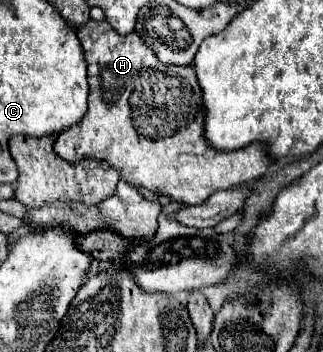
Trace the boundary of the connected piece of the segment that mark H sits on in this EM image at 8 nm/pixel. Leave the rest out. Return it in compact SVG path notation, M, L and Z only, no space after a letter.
M88 20L84 26L76 30L76 36L84 50L84 60L88 64L88 110L82 120L68 130L60 132L54 144L54 150L68 162L76 162L82 158L98 158L106 160L114 166L126 182L132 182L136 188L162 190L162 194L172 200L180 200L184 204L200 204L208 200L214 192L236 188L246 182L258 180L274 158L268 154L262 142L250 144L240 150L222 152L208 144L204 138L204 118L206 110L202 104L202 88L196 78L194 66L176 66L162 64L154 58L154 50L146 46L146 42L136 34L118 34L106 20Z

